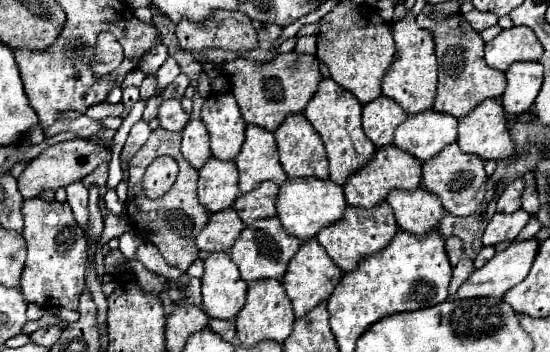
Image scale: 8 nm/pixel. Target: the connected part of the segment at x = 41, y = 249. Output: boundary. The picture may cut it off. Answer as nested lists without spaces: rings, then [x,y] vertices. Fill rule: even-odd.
[[[32,198],[24,202],[24,240],[28,246],[28,260],[20,280],[26,302],[34,302],[44,308],[68,308],[78,310],[78,298],[84,288],[86,268],[86,238],[82,228],[72,216],[72,208],[64,202],[46,202]]]

